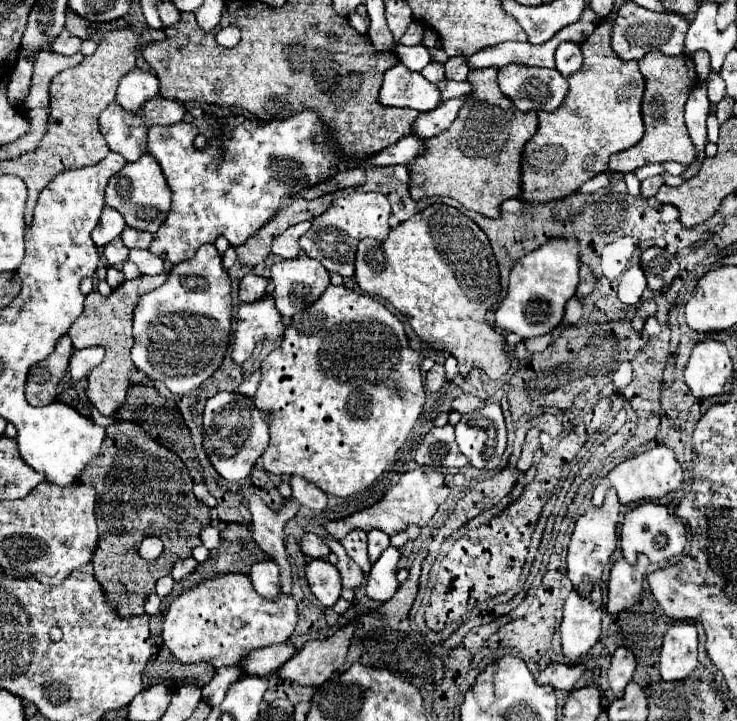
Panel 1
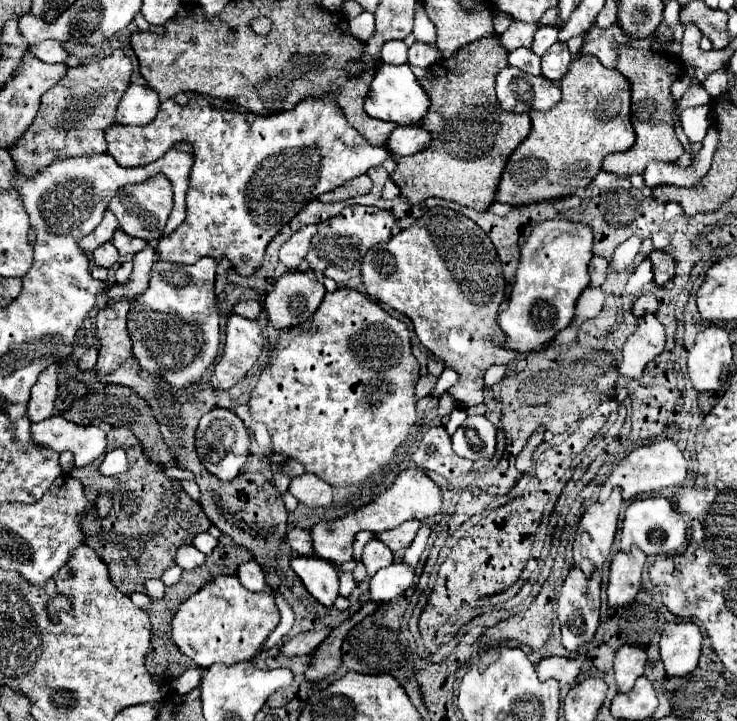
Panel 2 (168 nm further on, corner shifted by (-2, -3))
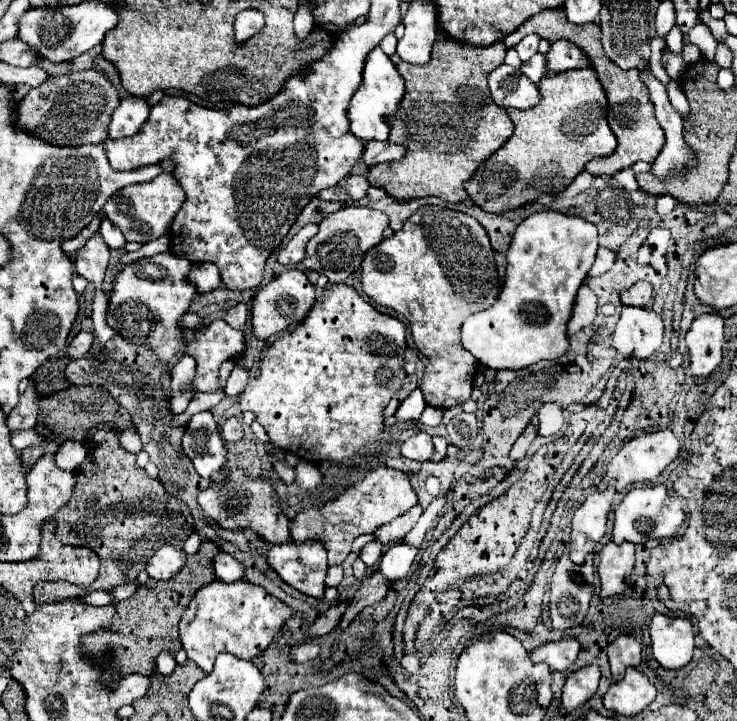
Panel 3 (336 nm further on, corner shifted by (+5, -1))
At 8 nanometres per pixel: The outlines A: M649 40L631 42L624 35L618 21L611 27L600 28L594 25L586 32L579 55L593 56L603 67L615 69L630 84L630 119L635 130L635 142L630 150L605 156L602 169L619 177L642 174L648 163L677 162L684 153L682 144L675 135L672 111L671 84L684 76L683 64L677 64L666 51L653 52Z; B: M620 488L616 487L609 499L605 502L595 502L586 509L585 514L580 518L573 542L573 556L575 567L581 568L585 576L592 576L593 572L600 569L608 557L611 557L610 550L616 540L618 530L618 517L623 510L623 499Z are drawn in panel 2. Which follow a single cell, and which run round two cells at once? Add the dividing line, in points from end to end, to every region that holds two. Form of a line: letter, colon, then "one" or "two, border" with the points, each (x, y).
A: two, border (631, 43), (621, 44), (616, 49), (614, 68)
B: one

